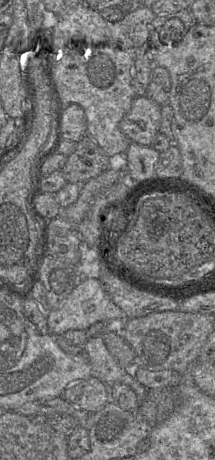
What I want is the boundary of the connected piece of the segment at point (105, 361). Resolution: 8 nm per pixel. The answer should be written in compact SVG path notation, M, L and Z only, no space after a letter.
M102 336L88 339L82 346L88 355L88 361L92 368L92 377L104 382L108 387L121 383L135 388L140 405L140 397L144 400L144 386L134 377L133 369L125 369L120 366L115 357L107 349Z

